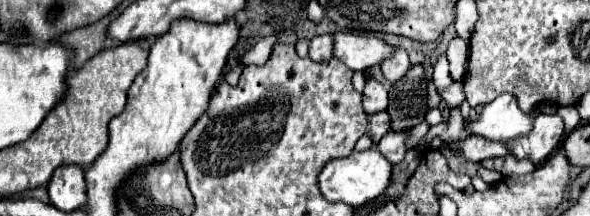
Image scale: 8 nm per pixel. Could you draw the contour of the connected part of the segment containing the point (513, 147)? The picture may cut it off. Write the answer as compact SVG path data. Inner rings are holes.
M540 113L536 117L534 129L530 135L508 141L508 149L516 159L532 159L534 165L540 165L556 147L560 145L560 139L564 135L564 123L562 119L554 115Z

